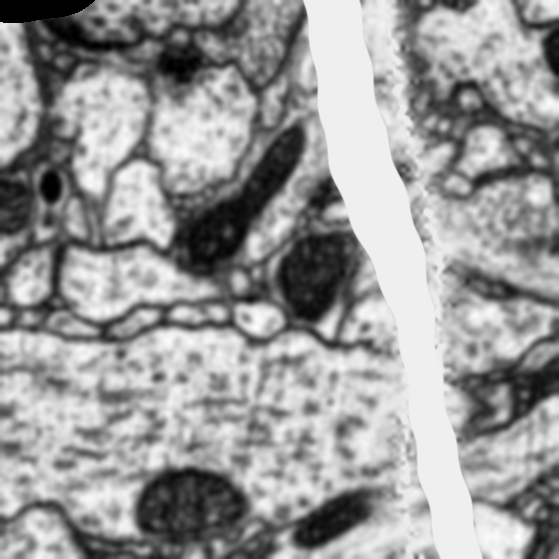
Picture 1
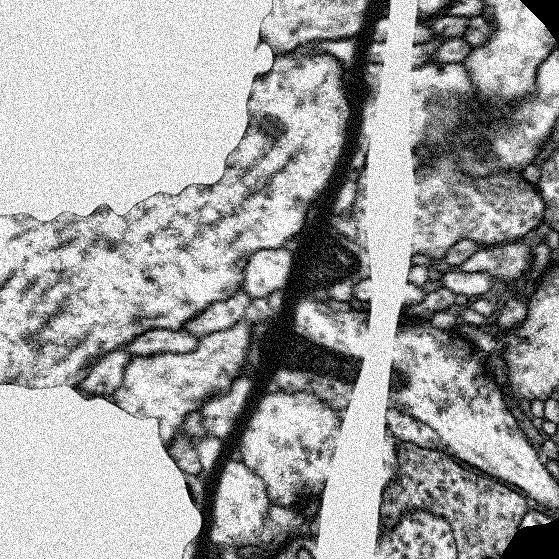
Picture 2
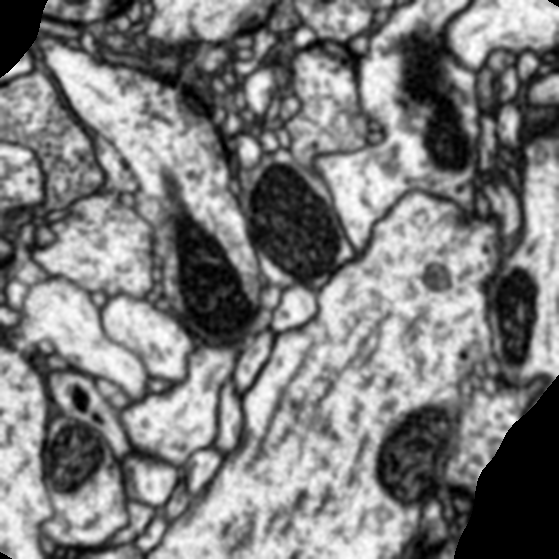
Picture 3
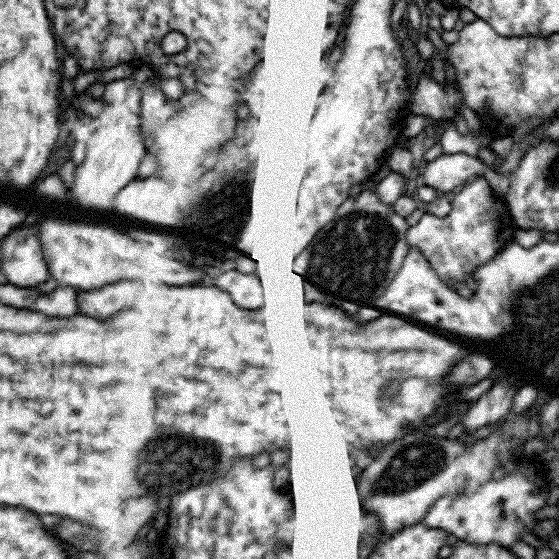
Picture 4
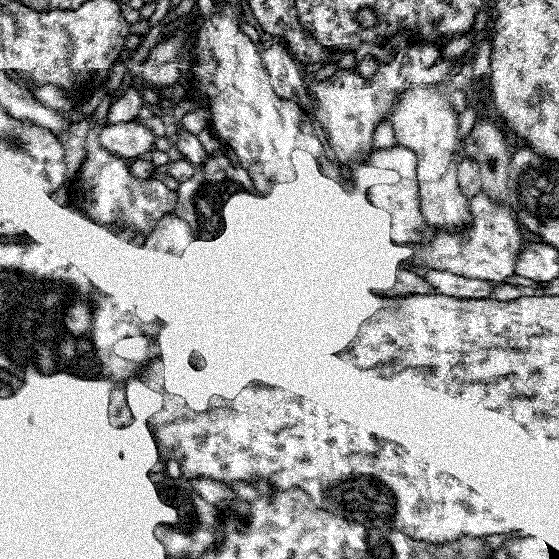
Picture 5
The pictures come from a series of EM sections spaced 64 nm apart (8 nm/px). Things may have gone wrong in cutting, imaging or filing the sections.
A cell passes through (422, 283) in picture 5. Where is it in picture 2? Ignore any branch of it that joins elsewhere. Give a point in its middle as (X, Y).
(218, 317)

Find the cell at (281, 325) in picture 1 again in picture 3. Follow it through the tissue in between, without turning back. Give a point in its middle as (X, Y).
(299, 306)

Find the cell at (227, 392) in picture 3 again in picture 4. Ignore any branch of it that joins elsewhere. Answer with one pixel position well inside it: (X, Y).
(126, 295)

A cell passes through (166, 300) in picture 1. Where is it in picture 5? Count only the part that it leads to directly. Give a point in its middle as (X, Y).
(483, 254)

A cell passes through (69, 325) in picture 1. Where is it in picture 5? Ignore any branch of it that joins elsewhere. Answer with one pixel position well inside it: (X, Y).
(508, 292)

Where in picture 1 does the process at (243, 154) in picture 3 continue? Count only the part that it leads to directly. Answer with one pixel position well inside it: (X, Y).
(339, 211)

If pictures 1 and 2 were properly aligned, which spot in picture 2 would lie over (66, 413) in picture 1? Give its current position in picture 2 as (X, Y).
(40, 301)

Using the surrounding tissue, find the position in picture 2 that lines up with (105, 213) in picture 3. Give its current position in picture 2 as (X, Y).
(326, 439)

